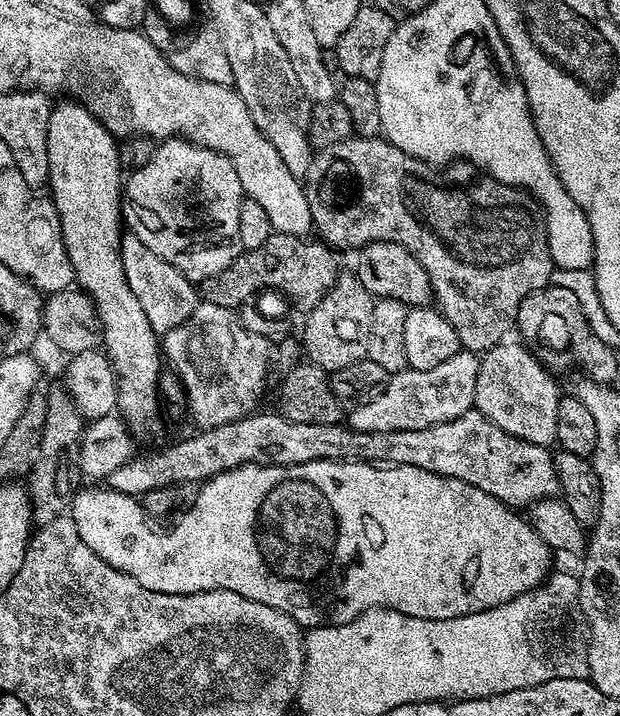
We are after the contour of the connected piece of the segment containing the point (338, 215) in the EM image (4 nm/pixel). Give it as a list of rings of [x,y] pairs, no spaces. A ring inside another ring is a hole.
[[[353,135],[351,140],[334,142],[334,146],[326,146],[319,149],[312,157],[312,164],[308,167],[306,177],[306,191],[310,210],[312,211],[312,222],[314,232],[319,239],[333,249],[352,248],[359,250],[364,244],[370,242],[398,242],[398,246],[406,246],[422,262],[426,274],[430,274],[433,293],[438,294],[439,311],[447,315],[450,326],[454,326],[454,334],[458,334],[458,342],[465,352],[483,354],[489,352],[494,345],[501,343],[508,331],[513,331],[518,306],[530,294],[549,287],[552,284],[554,265],[550,258],[550,242],[546,234],[546,222],[544,221],[544,208],[524,188],[516,188],[513,184],[503,184],[494,177],[489,176],[480,168],[467,162],[452,162],[444,167],[436,167],[427,164],[425,160],[414,158],[406,154],[406,150],[398,150],[390,141],[383,138],[365,138]]]

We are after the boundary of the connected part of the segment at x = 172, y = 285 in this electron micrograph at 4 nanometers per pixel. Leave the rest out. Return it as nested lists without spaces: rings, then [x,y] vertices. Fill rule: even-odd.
[[[131,230],[125,231],[120,237],[120,257],[126,282],[130,282],[130,290],[134,290],[138,302],[142,302],[142,310],[146,310],[146,318],[150,318],[150,326],[157,334],[174,330],[176,326],[190,318],[198,303],[198,288],[193,281],[187,280],[179,270],[170,266],[170,262],[158,258],[158,254],[154,254],[154,250],[150,250],[150,246],[146,246],[146,242],[142,242],[142,238],[135,236]]]

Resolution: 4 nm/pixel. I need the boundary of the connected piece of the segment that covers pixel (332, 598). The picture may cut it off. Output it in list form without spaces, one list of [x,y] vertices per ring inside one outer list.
[[[315,460],[290,466],[243,464],[234,470],[226,470],[218,474],[212,480],[203,481],[200,484],[198,498],[188,509],[180,513],[169,532],[155,532],[152,529],[155,527],[144,515],[144,505],[137,497],[116,492],[107,486],[88,487],[92,488],[84,488],[81,492],[79,489],[73,495],[70,505],[70,515],[74,526],[78,526],[78,534],[82,534],[82,542],[86,542],[86,546],[90,546],[90,550],[94,550],[94,554],[98,554],[102,562],[134,578],[138,586],[146,586],[146,590],[158,590],[162,594],[234,590],[234,594],[242,594],[242,598],[250,598],[254,602],[274,606],[274,610],[282,610],[282,614],[294,618],[304,630],[331,624],[345,624],[358,618],[363,612],[369,612],[371,608],[393,608],[414,618],[431,620],[462,618],[466,614],[478,614],[482,610],[502,606],[540,587],[547,581],[554,568],[552,549],[539,536],[531,523],[525,517],[524,520],[520,517],[523,515],[517,509],[510,508],[498,498],[486,494],[486,490],[478,490],[478,486],[470,486],[449,476],[418,470],[418,466],[390,468],[379,464],[361,464],[355,460]]]

